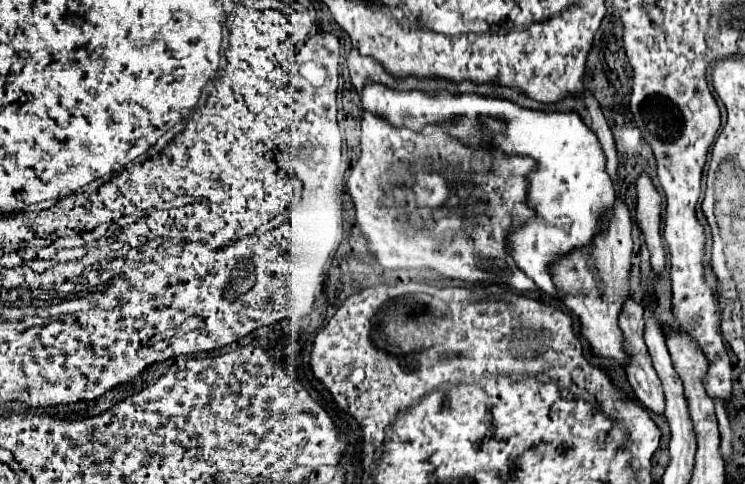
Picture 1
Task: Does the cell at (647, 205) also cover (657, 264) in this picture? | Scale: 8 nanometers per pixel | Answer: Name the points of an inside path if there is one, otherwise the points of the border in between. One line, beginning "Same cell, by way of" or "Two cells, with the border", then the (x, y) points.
Same cell, by way of (652, 235)

